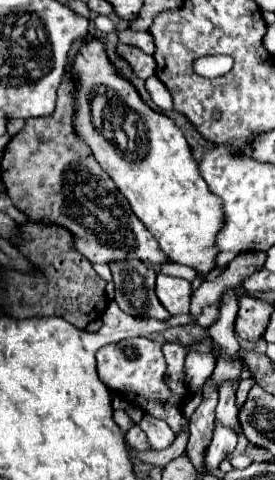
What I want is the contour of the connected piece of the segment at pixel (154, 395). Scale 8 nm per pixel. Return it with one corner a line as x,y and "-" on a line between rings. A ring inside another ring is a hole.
130,338
130,340
118,342
118,344
108,344
98,350
96,362
98,362
100,380
108,388
112,388
114,392
118,392
126,398
136,396
136,406
140,406
146,414
166,420
174,432
188,426
188,420
184,418
182,408
180,408
182,400
176,402
176,398
172,398
172,392
168,390
168,386
164,382
166,358
162,354
160,342
150,340
150,338

